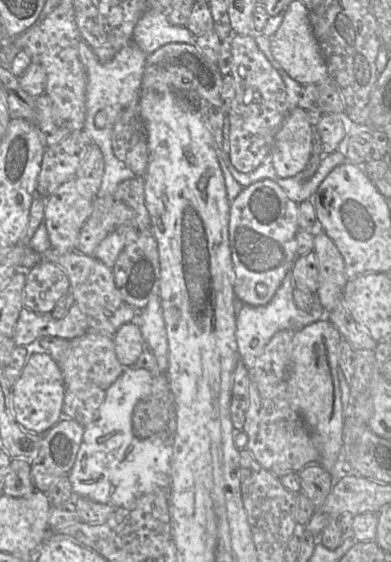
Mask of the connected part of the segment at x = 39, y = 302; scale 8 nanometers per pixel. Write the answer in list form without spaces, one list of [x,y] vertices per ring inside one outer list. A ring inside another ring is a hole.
[[[41,261],[26,271],[23,305],[35,313],[49,314],[69,290],[65,271],[52,262]]]

